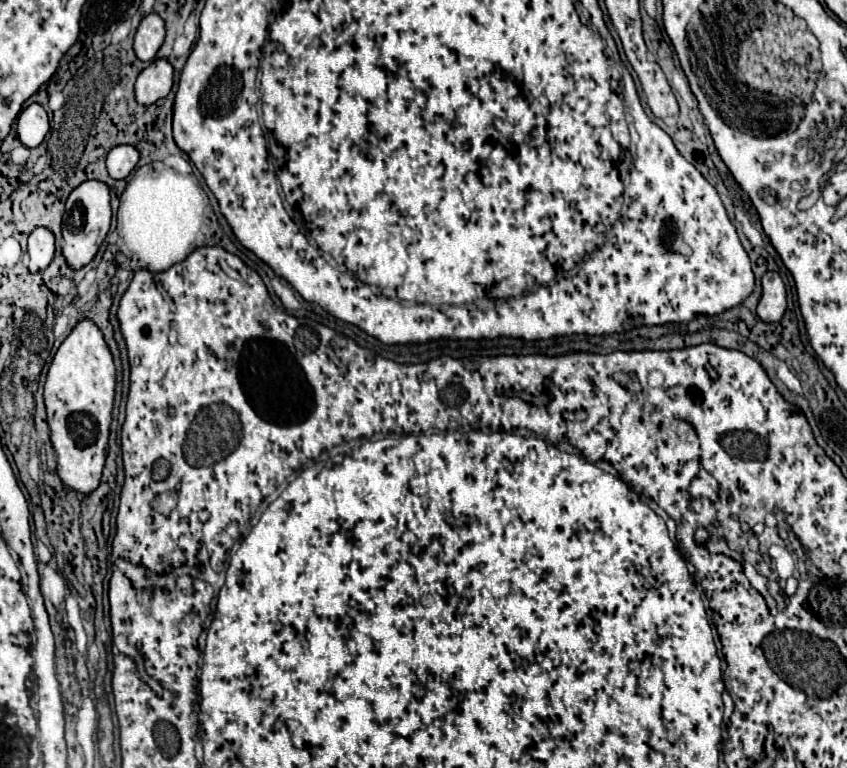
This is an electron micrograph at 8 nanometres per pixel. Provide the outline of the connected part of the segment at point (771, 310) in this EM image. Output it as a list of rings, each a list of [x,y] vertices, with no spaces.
[[[777,272],[763,276],[763,294],[757,304],[757,316],[763,322],[779,322],[785,314],[785,284]]]

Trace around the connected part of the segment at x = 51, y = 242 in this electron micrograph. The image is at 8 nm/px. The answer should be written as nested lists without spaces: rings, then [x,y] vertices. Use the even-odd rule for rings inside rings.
[[[35,228],[29,236],[27,244],[27,254],[29,254],[29,272],[41,272],[45,270],[55,254],[55,238],[51,230],[47,228]]]

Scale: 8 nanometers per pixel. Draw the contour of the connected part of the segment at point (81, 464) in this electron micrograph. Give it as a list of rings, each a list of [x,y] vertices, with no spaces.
[[[79,322],[59,346],[47,380],[45,408],[51,442],[57,454],[57,474],[61,482],[81,496],[99,488],[107,456],[111,410],[115,398],[115,366],[101,330],[91,322]]]

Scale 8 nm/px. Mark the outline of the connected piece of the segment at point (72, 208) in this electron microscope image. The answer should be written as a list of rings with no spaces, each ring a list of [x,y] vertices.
[[[83,182],[79,188],[75,188],[67,198],[67,210],[63,216],[63,256],[67,260],[67,266],[73,270],[79,270],[87,266],[99,246],[103,244],[111,224],[111,206],[109,206],[109,188],[103,182]]]

